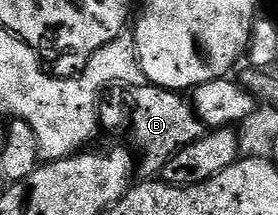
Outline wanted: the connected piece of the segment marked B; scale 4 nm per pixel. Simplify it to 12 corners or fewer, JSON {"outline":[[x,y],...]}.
{"outline":[[111,87],[100,128],[157,177],[208,131],[183,93]]}

